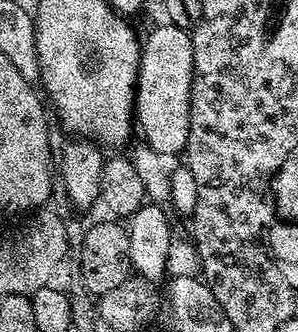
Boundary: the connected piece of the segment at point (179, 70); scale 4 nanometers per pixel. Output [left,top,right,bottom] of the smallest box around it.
[134,24,192,155]

